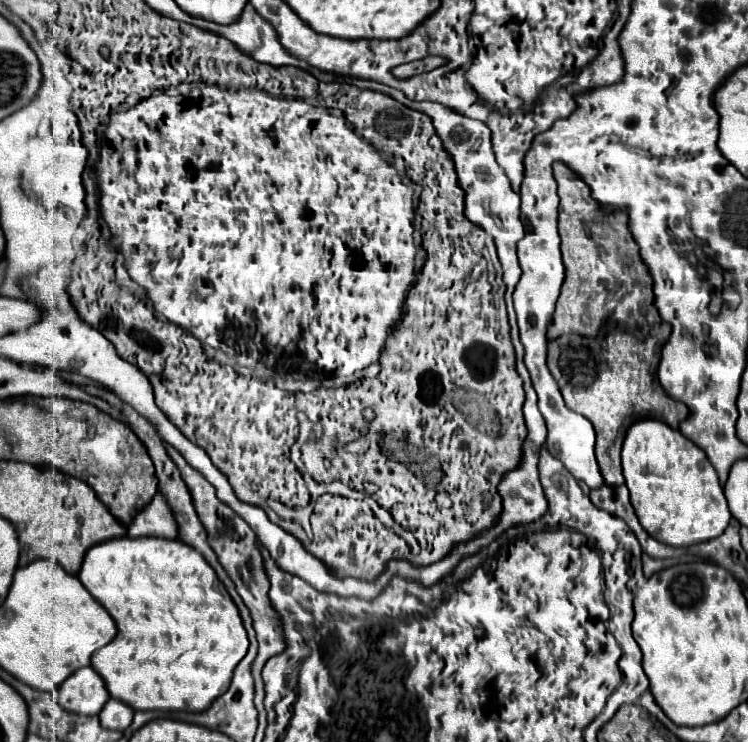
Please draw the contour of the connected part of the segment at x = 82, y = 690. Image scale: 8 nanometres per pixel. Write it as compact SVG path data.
M91 666L77 670L59 686L59 704L75 714L99 714L109 698L103 678Z

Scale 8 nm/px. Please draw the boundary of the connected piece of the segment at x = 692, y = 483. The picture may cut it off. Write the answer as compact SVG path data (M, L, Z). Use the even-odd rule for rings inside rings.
M659 420L635 422L623 442L621 465L641 526L669 546L691 546L723 534L731 520L715 468L701 448Z

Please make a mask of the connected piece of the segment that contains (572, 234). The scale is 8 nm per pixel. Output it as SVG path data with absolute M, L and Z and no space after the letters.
M555 162L555 180L559 184L559 236L561 236L561 254L565 266L565 282L561 288L561 298L557 304L555 320L549 326L549 338L557 338L563 332L577 332L581 336L595 336L601 328L603 318L615 316L617 320L645 320L647 324L659 324L661 316L653 304L653 278L639 258L639 246L629 232L629 224L619 224L619 218L627 218L627 210L609 210L601 208L591 198L591 188L575 174L565 162Z

